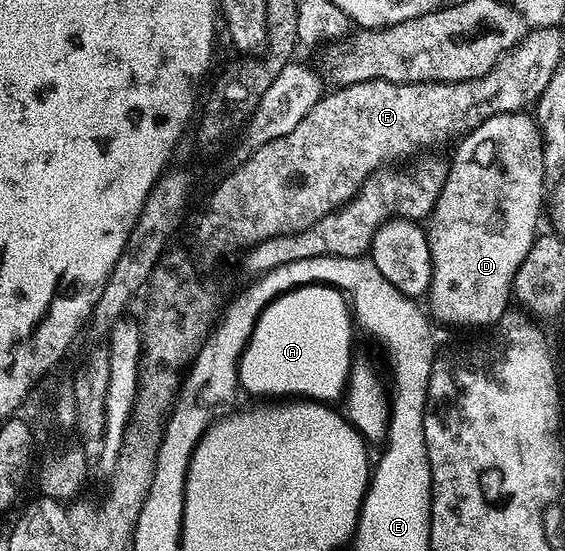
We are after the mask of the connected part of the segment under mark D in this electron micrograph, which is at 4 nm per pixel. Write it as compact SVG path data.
M520 111L485 119L456 145L455 162L447 165L445 185L431 209L425 231L431 255L427 309L437 323L487 327L508 312L515 276L534 245L539 212L545 209L543 136L536 118Z

